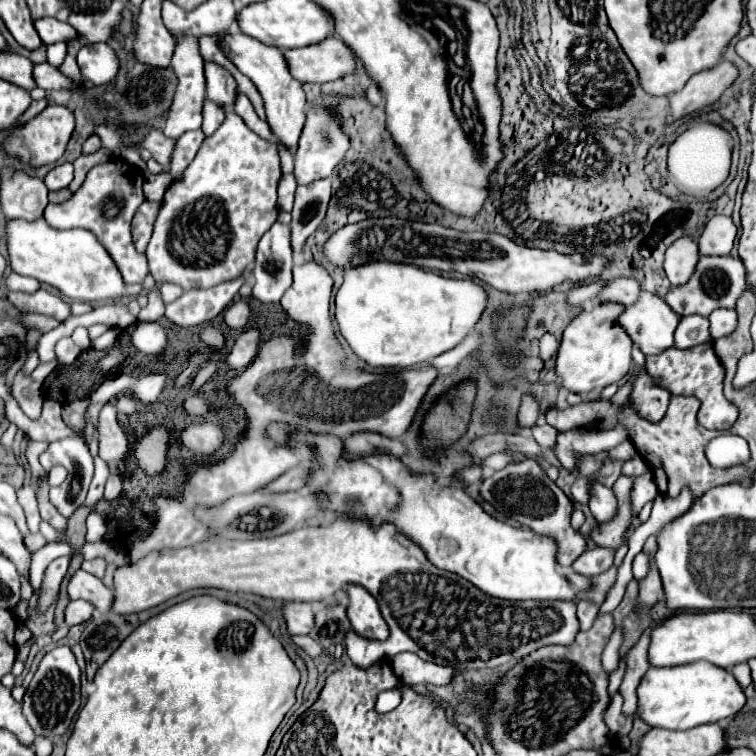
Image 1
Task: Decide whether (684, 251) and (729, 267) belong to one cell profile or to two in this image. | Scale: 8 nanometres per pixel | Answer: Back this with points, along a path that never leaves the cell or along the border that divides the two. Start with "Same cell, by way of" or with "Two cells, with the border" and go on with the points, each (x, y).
Two cells, with the border (672, 287), (682, 286), (689, 281), (699, 263), (700, 255)

